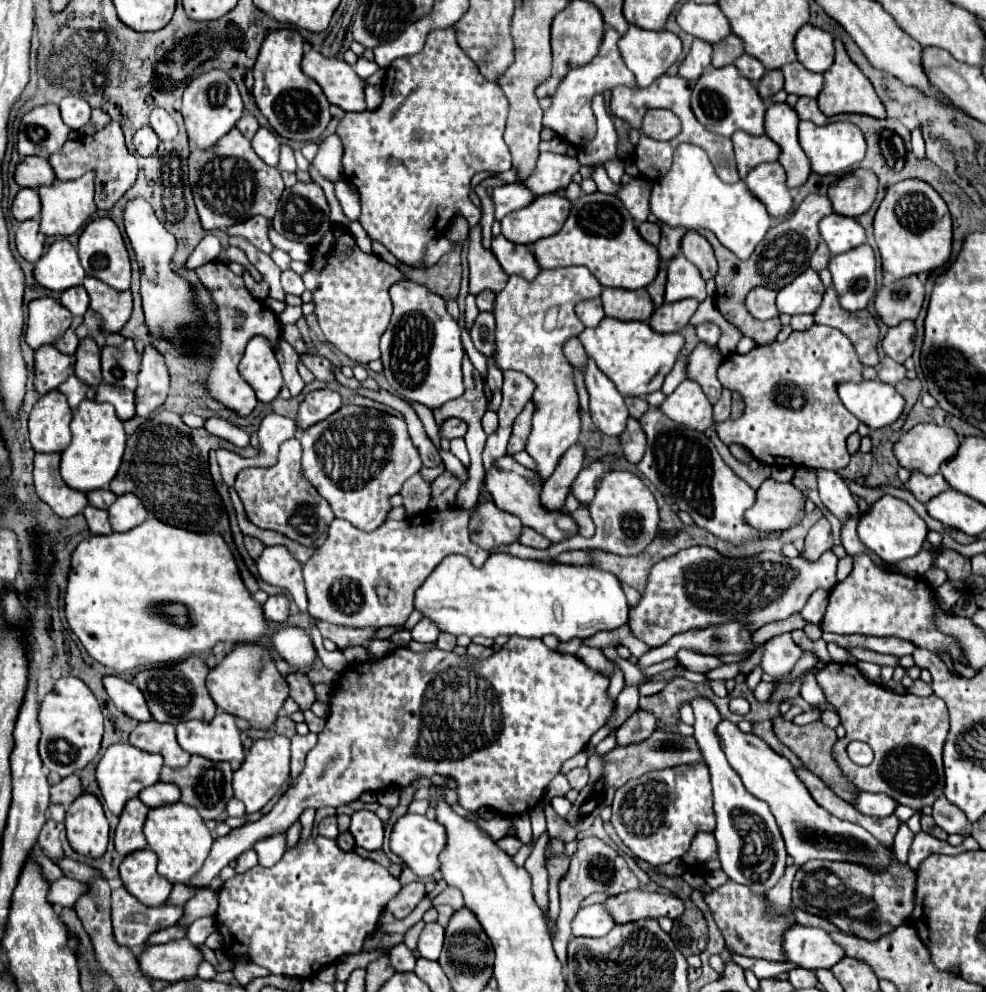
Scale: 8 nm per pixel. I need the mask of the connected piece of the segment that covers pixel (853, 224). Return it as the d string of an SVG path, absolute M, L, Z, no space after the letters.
M832 213L820 221L820 233L832 255L850 251L866 241L864 227L856 219L838 213Z

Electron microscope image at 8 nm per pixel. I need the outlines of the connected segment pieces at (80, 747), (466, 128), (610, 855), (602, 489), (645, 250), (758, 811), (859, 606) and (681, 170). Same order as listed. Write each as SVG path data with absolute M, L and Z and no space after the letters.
M62 677L56 681L54 689L44 697L40 703L40 757L48 771L58 773L60 777L72 775L86 767L98 753L102 731L104 731L104 717L96 697L78 677Z
M454 27L432 29L426 37L424 49L418 55L412 55L412 57L402 59L402 61L406 61L406 63L392 63L386 69L386 75L382 81L382 91L384 91L382 105L374 113L372 111L346 113L338 123L336 135L342 139L342 145L344 145L344 175L346 175L348 183L352 183L360 193L360 201L362 201L360 225L366 229L366 233L372 239L380 241L402 263L424 267L426 245L434 237L444 233L444 229L448 227L448 223L456 211L460 211L466 217L470 227L480 221L480 209L470 201L470 179L474 177L474 173L478 173L478 171L508 171L510 169L510 151L508 151L508 145L504 143L504 131L506 131L506 119L508 119L510 105L508 105L508 99L504 97L504 91L500 89L500 85L494 81L488 81L484 75L480 75L476 63L460 49L460 45L456 41L456 29Z
M584 837L578 841L578 849L572 855L570 861L570 869L564 875L564 879L560 879L560 917L556 921L556 937L554 937L554 949L556 953L560 953L562 963L566 963L566 955L562 951L566 951L568 941L572 939L572 919L580 909L580 903L596 891L602 893L624 893L628 889L638 889L638 879L636 875L628 869L626 859L612 849L610 845L606 845L604 841L596 839L596 837Z
M628 471L608 473L596 491L596 497L590 501L590 515L596 525L596 535L592 539L582 539L580 545L610 551L620 557L640 555L658 533L658 505L644 481Z
M582 193L572 205L570 217L564 227L550 237L538 239L534 243L534 255L542 269L584 265L598 277L604 287L624 287L642 289L648 287L658 275L660 255L654 245L642 239L632 215L616 195L606 193Z
M694 697L692 699L694 709L694 737L700 745L700 751L704 753L706 765L712 775L712 787L714 787L714 813L716 813L716 841L720 849L720 861L722 871L736 883L746 883L752 893L762 895L764 891L772 889L784 877L786 871L786 847L780 835L780 829L774 821L774 815L770 813L770 807L754 797L744 783L740 781L738 773L728 765L724 751L716 737L716 725L720 723L720 711L708 697Z
M864 553L854 555L852 573L830 591L830 603L820 623L822 631L830 633L860 633L876 637L898 637L912 641L916 647L938 653L946 649L954 661L962 661L960 647L952 637L942 635L934 625L930 605L930 589L920 577L908 577L896 571L884 571Z
M684 143L676 149L672 169L654 181L650 193L650 211L670 227L714 231L718 241L742 261L754 253L756 245L772 227L770 213L766 211L764 203L756 199L752 191L748 191L746 183L738 181L730 185L720 181L704 149L690 143Z

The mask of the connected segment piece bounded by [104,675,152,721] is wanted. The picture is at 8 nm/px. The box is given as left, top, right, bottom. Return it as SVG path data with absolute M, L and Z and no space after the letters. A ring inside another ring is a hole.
M108 675L108 677L104 677L104 687L106 687L110 699L114 701L114 705L122 713L126 713L128 717L132 717L136 721L150 721L152 719L146 699L134 683L128 683L116 675Z

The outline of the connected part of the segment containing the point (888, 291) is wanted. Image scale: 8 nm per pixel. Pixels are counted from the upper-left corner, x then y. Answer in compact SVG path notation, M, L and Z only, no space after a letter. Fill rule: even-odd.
M906 277L884 285L876 295L876 313L886 325L898 325L904 319L916 319L924 303L924 283L918 277Z

